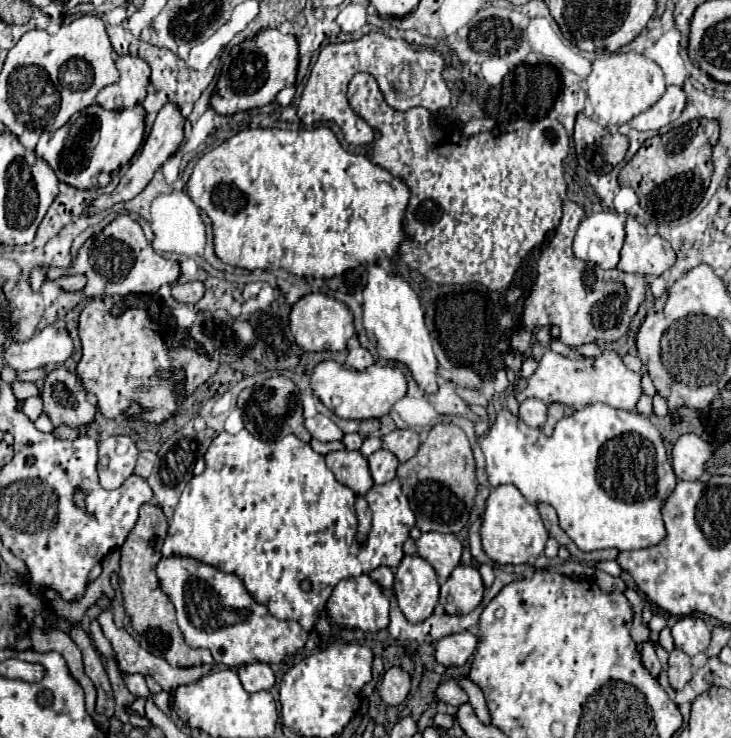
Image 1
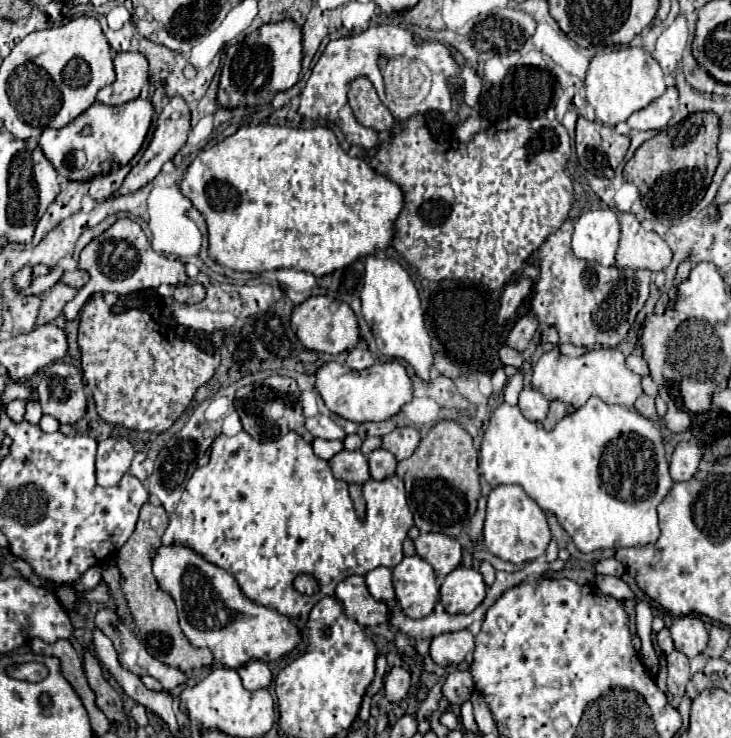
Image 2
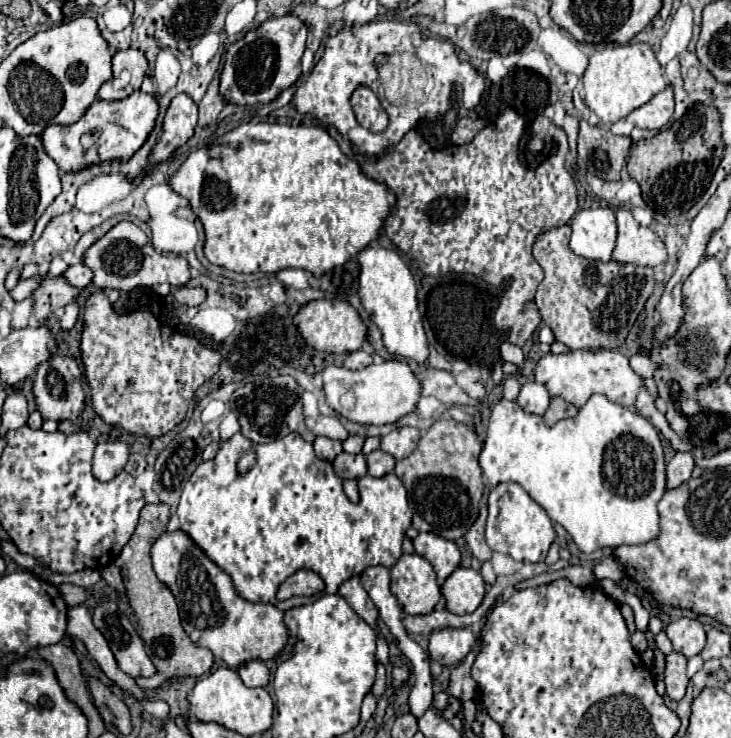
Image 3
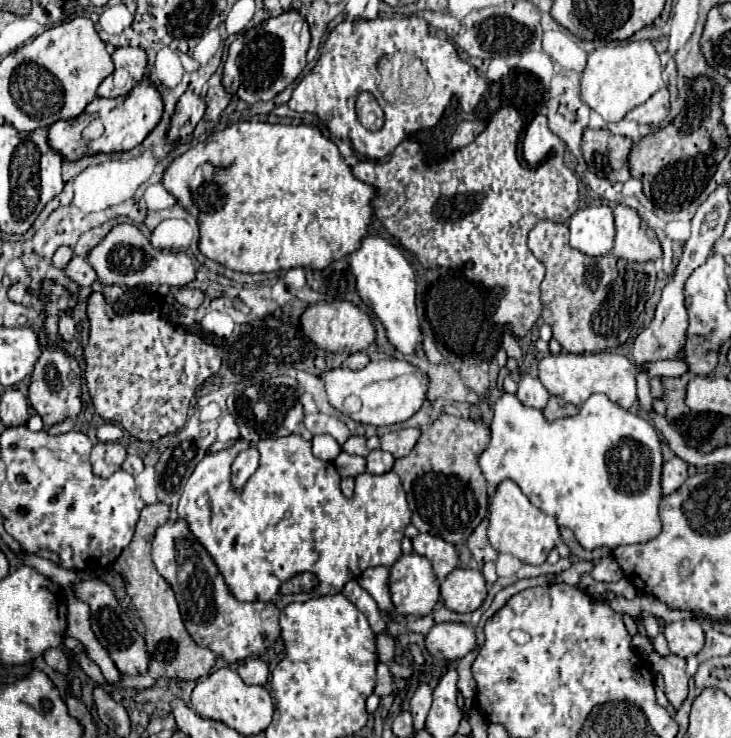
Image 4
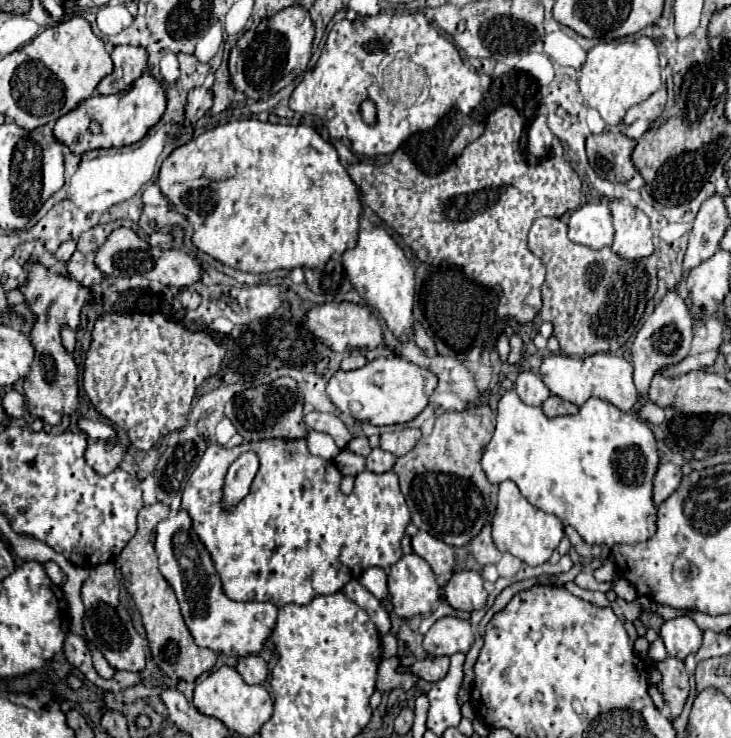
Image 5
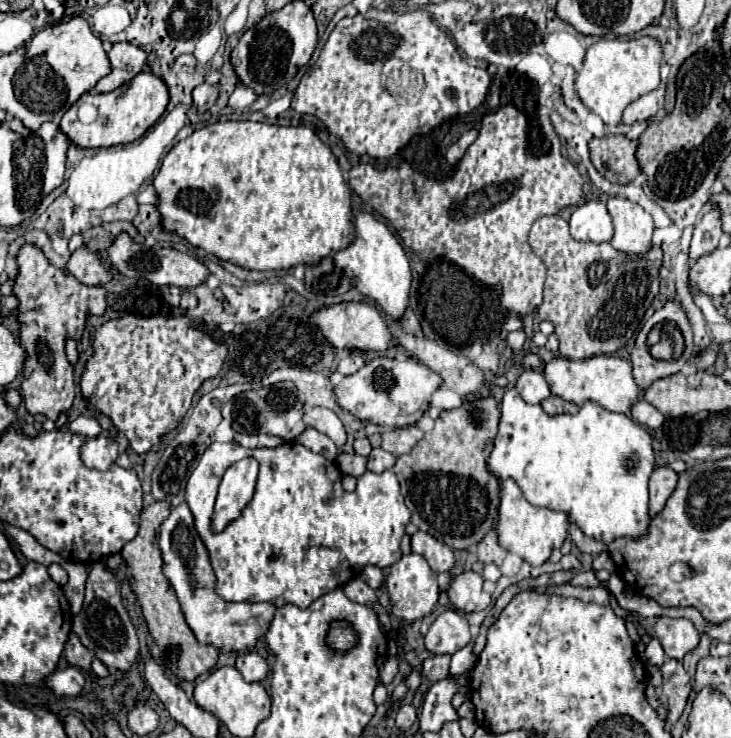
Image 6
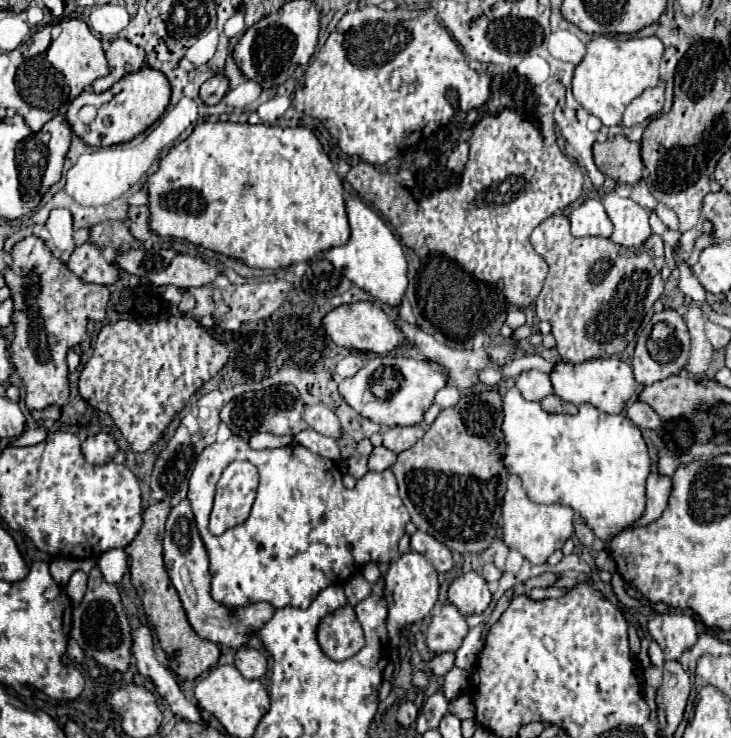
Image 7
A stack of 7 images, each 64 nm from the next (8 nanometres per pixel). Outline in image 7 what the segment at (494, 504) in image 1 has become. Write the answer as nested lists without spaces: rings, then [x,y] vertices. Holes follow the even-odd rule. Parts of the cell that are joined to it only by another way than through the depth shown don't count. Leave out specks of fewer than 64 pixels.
[[[518,476],[508,478],[508,490],[502,504],[502,524],[504,524],[504,542],[508,548],[518,550],[532,564],[544,564],[546,558],[560,550],[564,542],[574,534],[574,512],[568,506],[560,504],[536,504],[528,500],[524,486]]]

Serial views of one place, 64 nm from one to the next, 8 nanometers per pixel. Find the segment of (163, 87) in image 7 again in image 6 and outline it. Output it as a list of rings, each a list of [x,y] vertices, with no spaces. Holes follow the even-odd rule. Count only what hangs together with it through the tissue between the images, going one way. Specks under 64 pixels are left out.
[[[142,70],[130,82],[124,82],[122,86],[118,86],[116,90],[112,90],[108,94],[86,92],[84,96],[80,96],[80,100],[76,104],[72,104],[72,108],[62,116],[60,128],[80,148],[102,148],[102,146],[128,144],[128,142],[138,140],[164,114],[166,104],[168,104],[168,86],[166,86],[166,82],[150,70]],[[82,102],[90,102],[98,108],[96,122],[82,124],[78,120],[76,112],[78,112],[78,106]]]

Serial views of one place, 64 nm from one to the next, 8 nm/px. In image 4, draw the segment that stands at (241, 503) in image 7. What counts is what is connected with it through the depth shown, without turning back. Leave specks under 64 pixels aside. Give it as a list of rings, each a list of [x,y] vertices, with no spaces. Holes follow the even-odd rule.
[[[248,448],[244,452],[240,452],[232,464],[232,488],[236,492],[244,490],[244,484],[248,482],[248,478],[256,472],[258,468],[258,450],[256,448]]]

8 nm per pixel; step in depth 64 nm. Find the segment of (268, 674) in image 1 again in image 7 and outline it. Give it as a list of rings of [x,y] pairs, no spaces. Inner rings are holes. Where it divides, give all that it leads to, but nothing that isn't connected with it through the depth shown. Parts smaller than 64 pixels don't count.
[[[238,648],[234,654],[234,666],[240,670],[240,674],[248,680],[262,678],[268,670],[266,656],[260,654],[254,648]]]

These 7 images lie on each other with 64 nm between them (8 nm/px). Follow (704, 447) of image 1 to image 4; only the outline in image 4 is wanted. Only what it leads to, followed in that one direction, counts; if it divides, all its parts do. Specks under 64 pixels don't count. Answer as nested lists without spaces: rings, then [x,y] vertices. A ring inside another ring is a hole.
[[[676,456],[672,460],[668,460],[662,466],[662,480],[660,480],[662,496],[678,490],[686,478],[688,478],[688,464]]]

